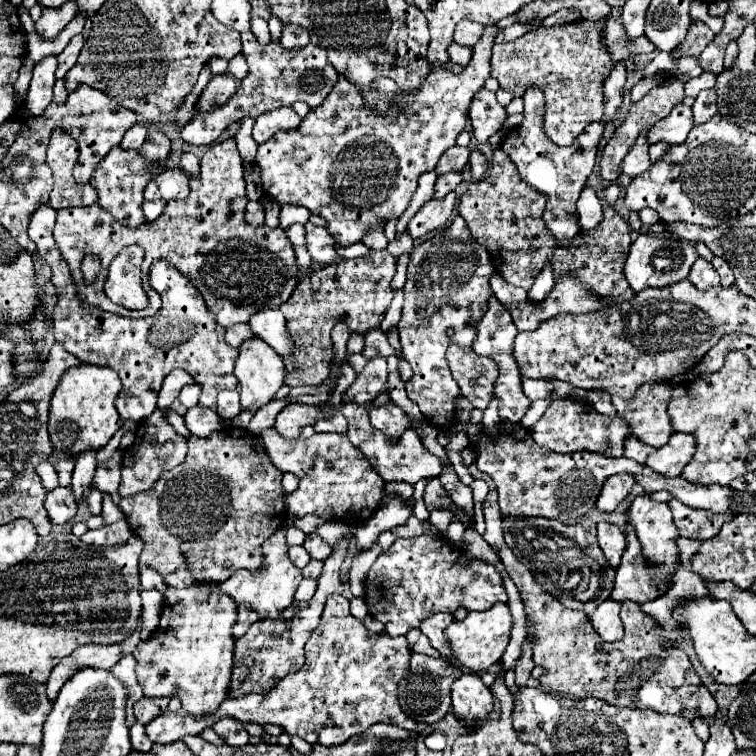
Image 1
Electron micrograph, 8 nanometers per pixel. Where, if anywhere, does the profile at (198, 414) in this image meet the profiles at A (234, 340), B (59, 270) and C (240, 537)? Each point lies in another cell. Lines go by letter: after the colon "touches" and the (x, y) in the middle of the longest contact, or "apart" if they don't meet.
A: apart
B: touches (206, 406)
C: touches (208, 435)

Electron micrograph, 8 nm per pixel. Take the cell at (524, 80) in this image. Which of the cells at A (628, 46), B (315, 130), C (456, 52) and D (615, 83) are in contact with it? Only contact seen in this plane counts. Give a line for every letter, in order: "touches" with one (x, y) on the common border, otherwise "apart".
A: touches (605, 44)
B: touches (490, 61)
C: apart
D: touches (603, 91)

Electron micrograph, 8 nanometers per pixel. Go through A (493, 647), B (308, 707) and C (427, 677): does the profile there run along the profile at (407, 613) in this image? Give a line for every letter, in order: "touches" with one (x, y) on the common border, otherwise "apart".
A: touches (487, 608)
B: touches (393, 636)
C: apart

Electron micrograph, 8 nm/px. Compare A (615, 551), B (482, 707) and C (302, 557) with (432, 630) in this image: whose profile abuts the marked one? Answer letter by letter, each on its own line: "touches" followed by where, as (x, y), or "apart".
A: apart
B: apart
C: apart

